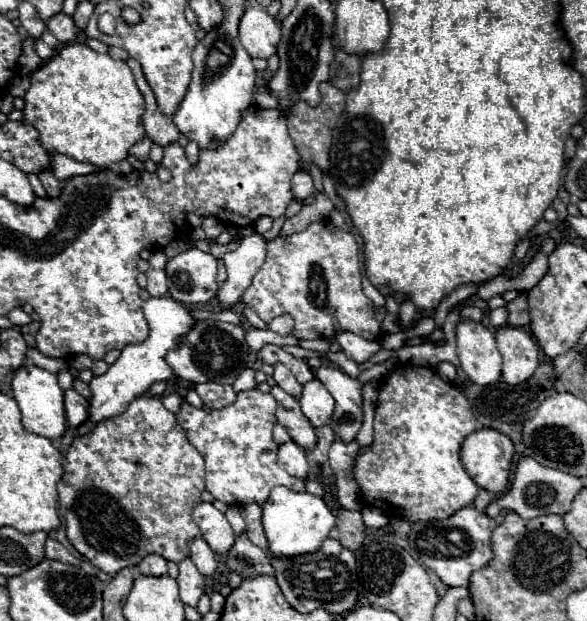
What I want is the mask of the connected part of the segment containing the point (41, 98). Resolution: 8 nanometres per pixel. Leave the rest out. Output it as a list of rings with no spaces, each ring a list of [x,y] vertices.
[[[80,42],[62,46],[50,60],[32,72],[24,102],[24,124],[32,124],[38,130],[40,144],[46,150],[66,154],[78,162],[94,164],[98,168],[110,168],[112,164],[124,160],[130,146],[134,146],[144,136],[144,98],[136,88],[128,64],[122,60],[112,60],[110,54],[98,54]]]

